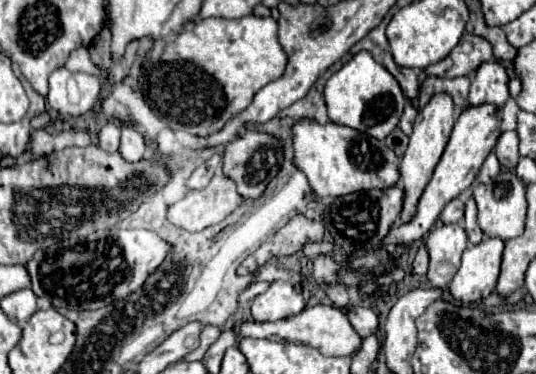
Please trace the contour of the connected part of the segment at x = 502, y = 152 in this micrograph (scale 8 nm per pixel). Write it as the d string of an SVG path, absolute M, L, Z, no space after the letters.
M504 132L498 138L496 144L496 156L504 170L514 170L518 164L518 134L516 132Z

